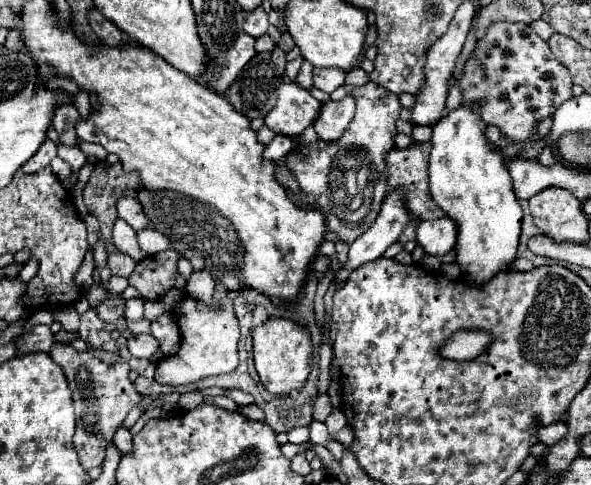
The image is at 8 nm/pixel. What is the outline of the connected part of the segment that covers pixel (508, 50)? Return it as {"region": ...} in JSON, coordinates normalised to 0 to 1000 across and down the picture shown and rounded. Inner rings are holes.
{"region":[[[834,45],[824,58],[824,70],[817,82],[807,87],[804,103],[797,115],[807,115],[814,132],[787,132],[780,157],[773,161],[777,186],[783,194],[780,214],[787,206],[814,206],[814,239],[821,256],[834,256],[848,268],[851,280],[865,285],[871,297],[885,293],[912,272],[912,252],[919,243],[932,243],[936,231],[970,198],[970,165],[963,157],[963,144],[956,144],[956,132],[949,132],[929,103],[926,87],[912,78],[898,54],[882,49],[882,45]]]}

